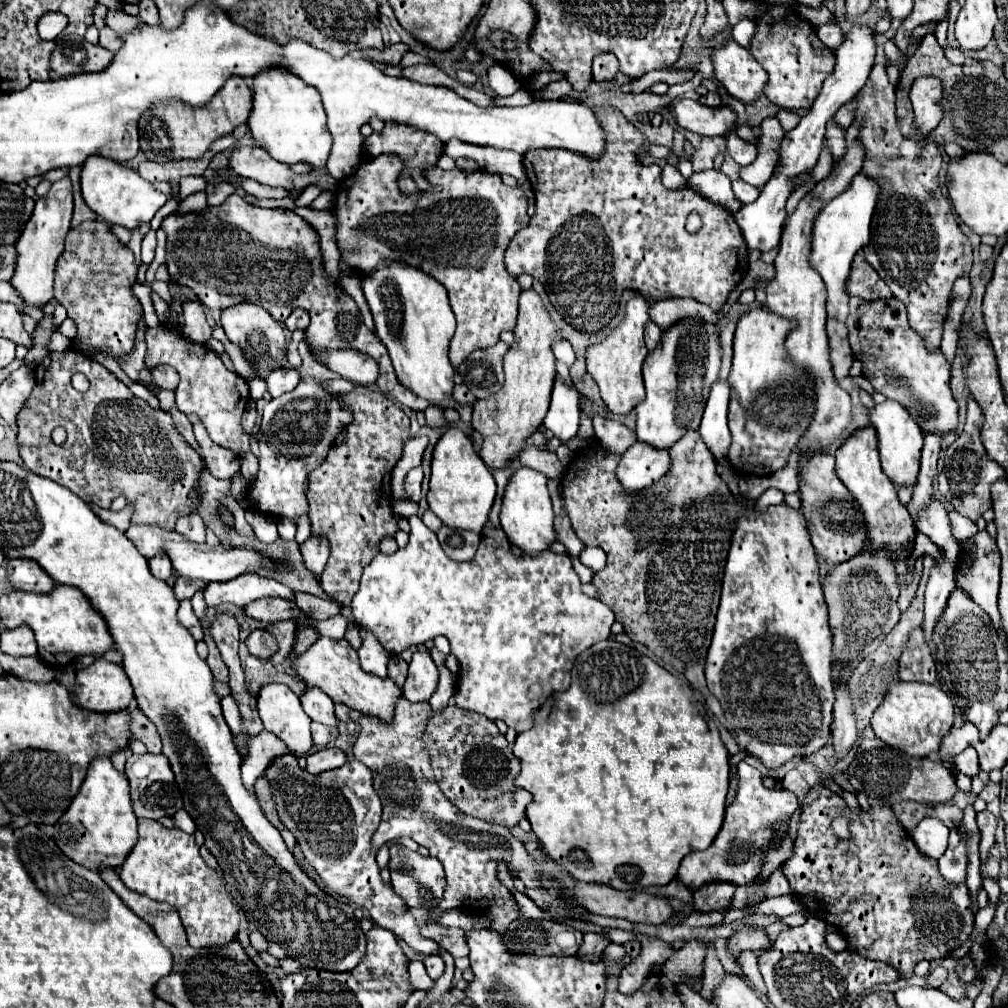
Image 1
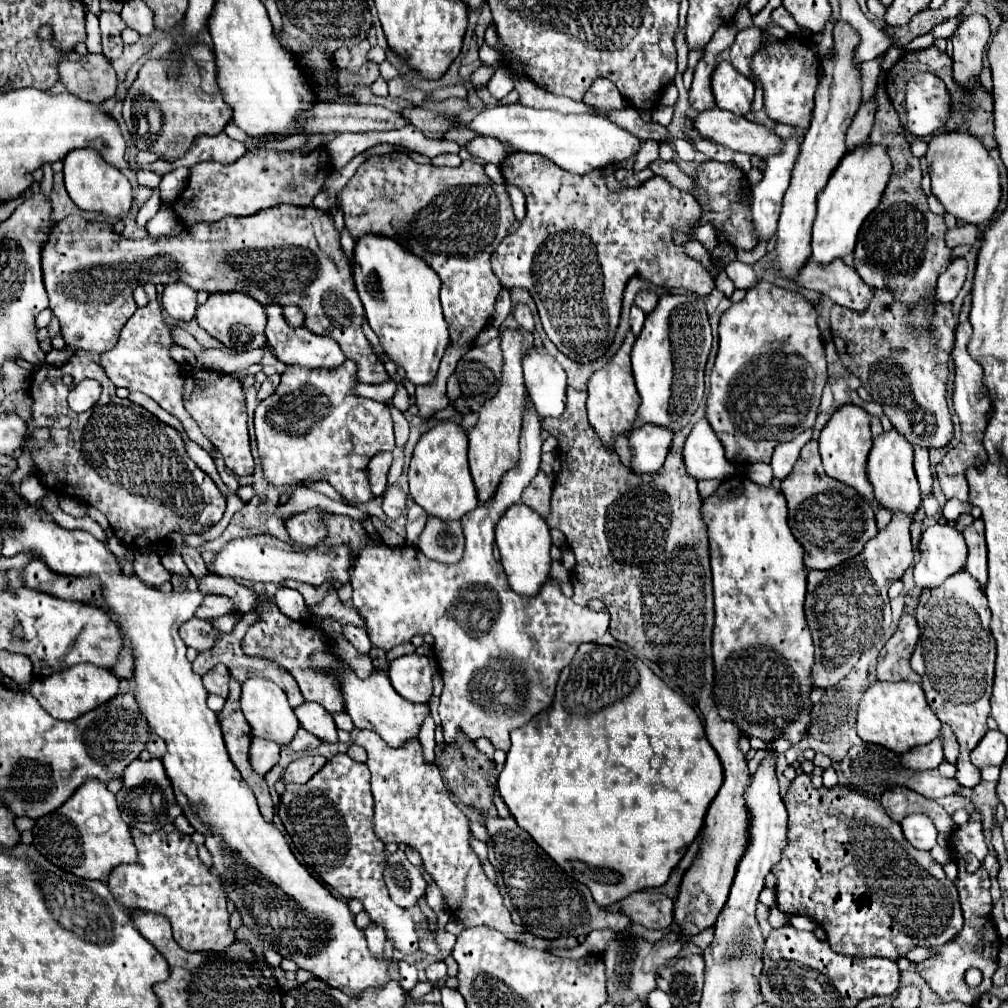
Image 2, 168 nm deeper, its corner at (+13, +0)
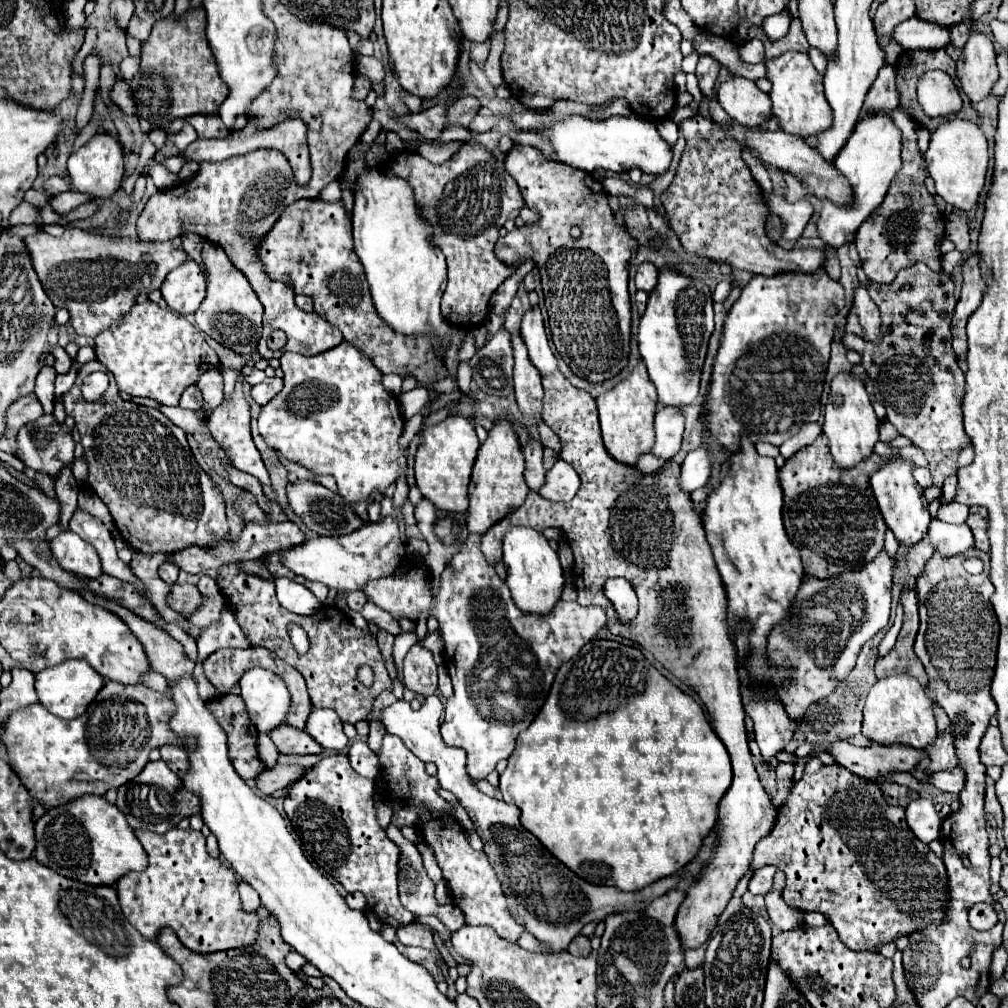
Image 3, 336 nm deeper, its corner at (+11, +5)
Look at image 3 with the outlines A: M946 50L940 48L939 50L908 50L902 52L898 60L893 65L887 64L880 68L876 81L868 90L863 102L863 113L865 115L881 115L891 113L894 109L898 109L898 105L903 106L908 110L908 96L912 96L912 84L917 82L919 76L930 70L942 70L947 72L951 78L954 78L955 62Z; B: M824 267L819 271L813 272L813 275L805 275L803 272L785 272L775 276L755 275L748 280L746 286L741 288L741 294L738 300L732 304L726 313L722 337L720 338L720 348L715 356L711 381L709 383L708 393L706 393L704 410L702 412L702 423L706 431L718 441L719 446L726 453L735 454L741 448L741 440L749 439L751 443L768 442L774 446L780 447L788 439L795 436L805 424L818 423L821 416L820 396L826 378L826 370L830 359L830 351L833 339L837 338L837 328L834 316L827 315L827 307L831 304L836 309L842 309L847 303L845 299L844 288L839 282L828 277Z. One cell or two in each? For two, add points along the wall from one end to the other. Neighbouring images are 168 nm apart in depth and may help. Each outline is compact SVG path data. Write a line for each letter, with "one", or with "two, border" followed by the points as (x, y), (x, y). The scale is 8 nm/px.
A: two, border (893, 64), (895, 84), (899, 103)
B: one

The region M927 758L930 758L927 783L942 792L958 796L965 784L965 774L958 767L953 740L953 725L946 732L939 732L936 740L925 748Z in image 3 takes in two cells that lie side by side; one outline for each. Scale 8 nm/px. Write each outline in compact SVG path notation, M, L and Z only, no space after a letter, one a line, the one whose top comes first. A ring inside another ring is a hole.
M953 725L946 732L939 732L936 740L925 748L927 758L930 758L929 772L951 770L958 766L953 740Z
M958 766L951 770L929 772L927 777L927 783L944 793L953 793L954 796L959 795L959 792L963 790L963 784L965 784L965 774Z

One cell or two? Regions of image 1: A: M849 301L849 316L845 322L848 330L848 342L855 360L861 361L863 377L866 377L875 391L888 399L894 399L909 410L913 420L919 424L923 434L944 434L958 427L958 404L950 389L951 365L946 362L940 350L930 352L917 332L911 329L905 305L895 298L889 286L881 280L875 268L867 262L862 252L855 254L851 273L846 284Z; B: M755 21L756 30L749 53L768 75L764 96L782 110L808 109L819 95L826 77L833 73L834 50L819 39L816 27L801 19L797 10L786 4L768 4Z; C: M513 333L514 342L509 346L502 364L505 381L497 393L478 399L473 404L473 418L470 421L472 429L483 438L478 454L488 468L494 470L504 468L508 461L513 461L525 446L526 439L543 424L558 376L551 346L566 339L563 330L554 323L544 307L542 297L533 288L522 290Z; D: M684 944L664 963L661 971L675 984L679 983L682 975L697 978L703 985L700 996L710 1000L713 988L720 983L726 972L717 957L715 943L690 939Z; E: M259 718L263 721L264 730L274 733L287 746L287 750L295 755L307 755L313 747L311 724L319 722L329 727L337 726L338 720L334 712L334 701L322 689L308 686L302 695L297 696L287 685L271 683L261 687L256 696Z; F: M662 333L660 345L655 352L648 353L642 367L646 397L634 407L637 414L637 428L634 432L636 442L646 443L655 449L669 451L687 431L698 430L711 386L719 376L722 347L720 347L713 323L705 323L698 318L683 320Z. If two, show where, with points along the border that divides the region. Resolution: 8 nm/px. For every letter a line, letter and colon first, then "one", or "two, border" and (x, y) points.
A: two, border (850, 296), (855, 295), (865, 299), (894, 296)
B: one
C: one
D: two, border (706, 942), (703, 961), (701, 979)
E: two, border (300, 696), (299, 701), (302, 709), (312, 721)
F: one

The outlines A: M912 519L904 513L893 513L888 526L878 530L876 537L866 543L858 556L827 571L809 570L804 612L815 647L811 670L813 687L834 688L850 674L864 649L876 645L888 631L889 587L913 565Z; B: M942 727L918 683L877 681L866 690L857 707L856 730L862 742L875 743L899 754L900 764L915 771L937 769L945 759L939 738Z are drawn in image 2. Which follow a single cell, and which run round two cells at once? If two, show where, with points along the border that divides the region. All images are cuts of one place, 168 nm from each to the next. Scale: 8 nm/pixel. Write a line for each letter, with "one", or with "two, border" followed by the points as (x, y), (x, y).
A: one
B: two, border (938, 738), (936, 737), (924, 744), (914, 746), (899, 754)

